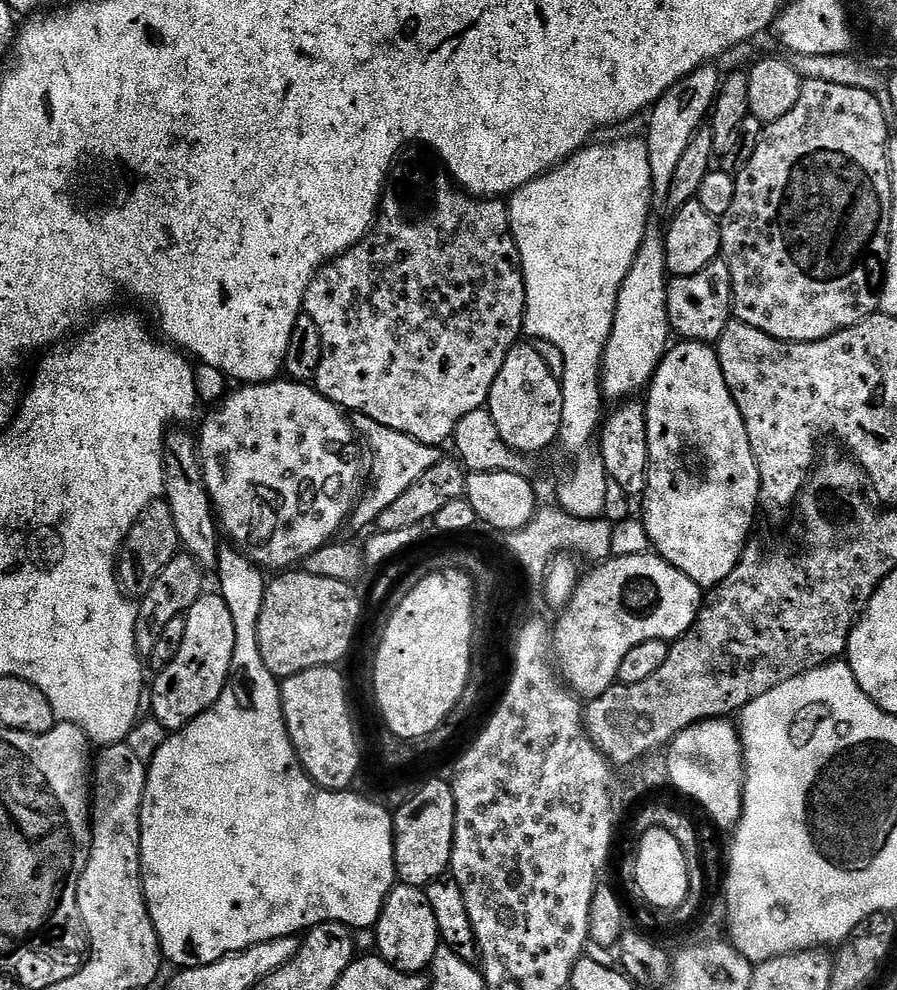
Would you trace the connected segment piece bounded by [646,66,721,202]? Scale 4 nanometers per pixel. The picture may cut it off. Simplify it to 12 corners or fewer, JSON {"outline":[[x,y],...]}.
{"outline":[[705,66],[650,109],[652,198],[667,201],[682,153],[721,81]]}

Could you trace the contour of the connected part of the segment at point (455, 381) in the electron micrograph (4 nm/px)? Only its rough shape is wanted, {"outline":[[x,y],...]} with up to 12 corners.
{"outline":[[403,160],[303,311],[331,404],[444,446],[528,304],[499,199]]}

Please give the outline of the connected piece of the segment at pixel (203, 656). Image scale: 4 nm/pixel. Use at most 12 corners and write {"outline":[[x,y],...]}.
{"outline":[[201,594],[170,666],[150,684],[151,715],[185,728],[228,681],[234,618]]}

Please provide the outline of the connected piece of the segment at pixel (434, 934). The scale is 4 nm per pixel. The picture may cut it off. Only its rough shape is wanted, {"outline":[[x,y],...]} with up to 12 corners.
{"outline":[[397,883],[374,925],[375,951],[420,974],[442,946],[427,894]]}

